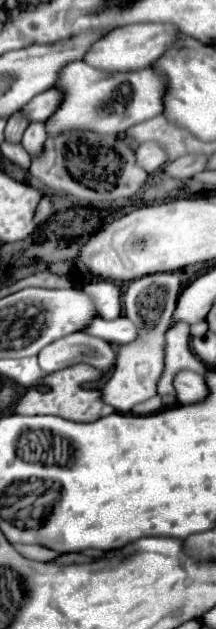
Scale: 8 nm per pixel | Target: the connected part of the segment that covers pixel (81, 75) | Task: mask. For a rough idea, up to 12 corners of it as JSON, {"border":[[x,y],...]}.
{"border":[[80,61],[48,135],[122,135],[164,111],[168,79],[152,65],[110,73]]}

